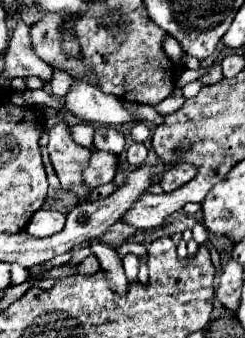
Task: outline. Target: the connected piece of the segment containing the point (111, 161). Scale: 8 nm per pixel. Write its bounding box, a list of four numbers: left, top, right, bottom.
[82,151,118,189]

